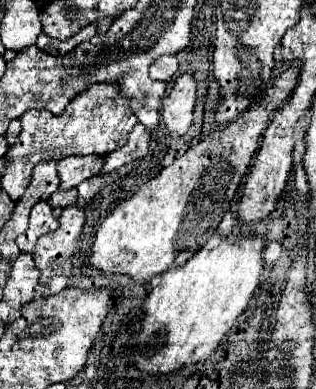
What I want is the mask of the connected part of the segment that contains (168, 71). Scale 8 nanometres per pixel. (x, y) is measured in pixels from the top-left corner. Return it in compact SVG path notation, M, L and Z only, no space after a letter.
M164 55L164 57L158 57L152 65L150 65L150 77L154 81L164 81L168 83L178 71L178 61L176 61L176 55Z

